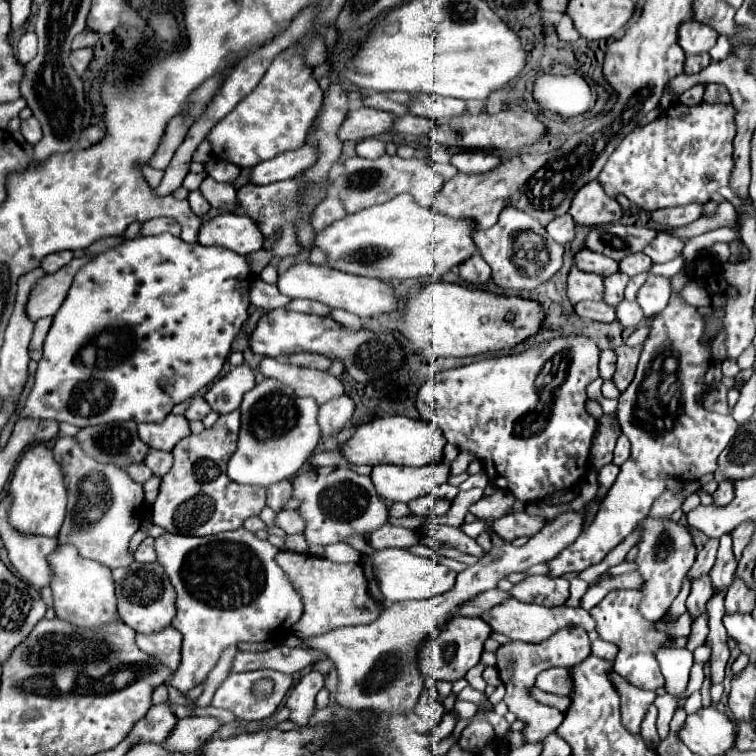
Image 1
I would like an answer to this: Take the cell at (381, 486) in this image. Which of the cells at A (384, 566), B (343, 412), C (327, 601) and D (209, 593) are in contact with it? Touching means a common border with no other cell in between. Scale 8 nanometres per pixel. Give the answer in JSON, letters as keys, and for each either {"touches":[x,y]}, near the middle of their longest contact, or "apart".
{"A":"apart","B":"apart","C":"apart","D":"apart"}

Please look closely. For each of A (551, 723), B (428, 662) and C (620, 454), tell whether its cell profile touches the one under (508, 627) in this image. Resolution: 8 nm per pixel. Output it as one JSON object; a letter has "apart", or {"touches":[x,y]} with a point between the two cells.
{"A":{"touches":[552,634]},"B":{"touches":[486,623]},"C":"apart"}

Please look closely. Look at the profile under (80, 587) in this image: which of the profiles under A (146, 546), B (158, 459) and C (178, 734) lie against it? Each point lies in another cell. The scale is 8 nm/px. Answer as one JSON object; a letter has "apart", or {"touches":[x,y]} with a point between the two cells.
{"A":"apart","B":"apart","C":"apart"}

